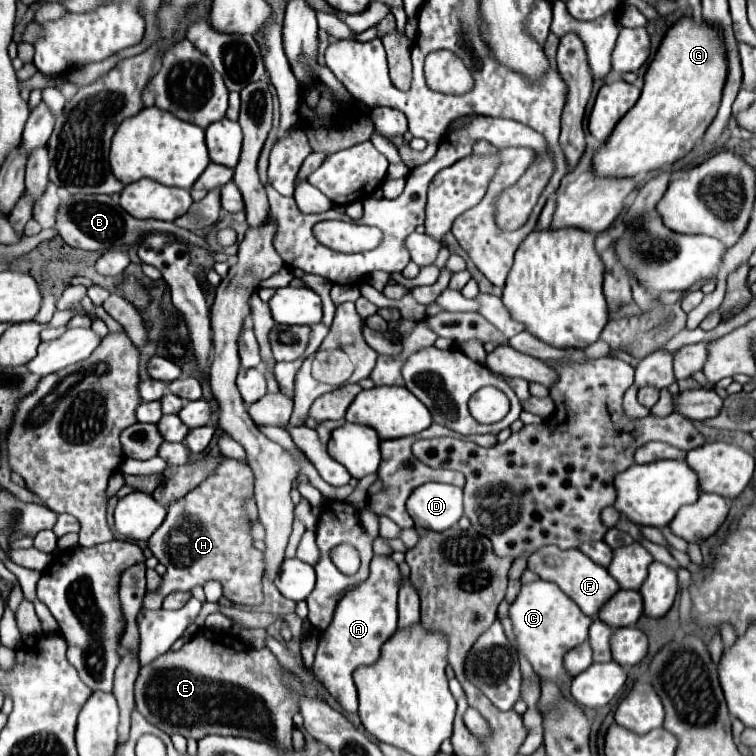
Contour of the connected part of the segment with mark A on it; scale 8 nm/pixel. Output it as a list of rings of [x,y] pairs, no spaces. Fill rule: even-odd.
[[[373,556],[369,578],[337,604],[333,622],[321,634],[313,670],[323,680],[327,692],[339,700],[345,712],[357,712],[357,692],[353,670],[361,664],[373,664],[379,658],[381,646],[397,630],[397,592],[401,570],[391,556]]]

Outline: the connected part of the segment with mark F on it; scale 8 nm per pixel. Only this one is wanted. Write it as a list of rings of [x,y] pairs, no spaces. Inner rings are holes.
[[[543,546],[529,556],[527,568],[535,572],[541,580],[555,582],[581,608],[581,612],[591,618],[595,618],[599,608],[619,590],[619,584],[609,576],[607,568],[595,564],[591,558],[587,558],[583,552],[575,548],[561,550],[559,546]]]

